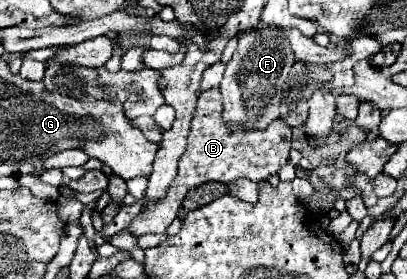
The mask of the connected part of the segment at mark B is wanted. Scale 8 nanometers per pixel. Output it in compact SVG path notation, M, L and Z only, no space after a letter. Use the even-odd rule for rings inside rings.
M218 88L204 90L198 98L186 152L178 160L178 174L174 178L174 184L170 184L166 196L162 196L162 200L158 200L158 204L154 204L154 208L150 208L150 212L142 212L132 218L132 222L126 230L134 238L138 238L142 234L152 234L152 232L156 232L156 234L166 232L170 222L178 216L178 208L190 188L196 188L206 182L228 184L238 178L248 178L252 182L264 182L288 162L292 130L286 122L274 120L264 130L254 128L248 132L244 126L228 126L222 118L222 112L224 112L224 106L222 106L220 90Z

